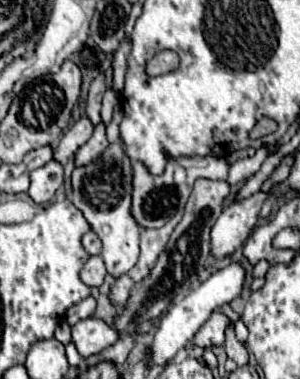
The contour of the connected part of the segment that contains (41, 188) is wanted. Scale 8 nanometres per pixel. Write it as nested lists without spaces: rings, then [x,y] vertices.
[[[49,161],[47,165],[43,165],[31,173],[29,195],[37,205],[45,205],[53,199],[55,191],[61,185],[63,185],[63,167],[55,161]]]

